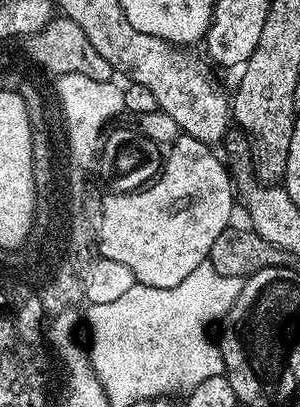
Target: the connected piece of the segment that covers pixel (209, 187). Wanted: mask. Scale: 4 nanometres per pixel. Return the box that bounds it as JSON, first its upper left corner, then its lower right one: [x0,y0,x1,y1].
[99,134,232,288]

